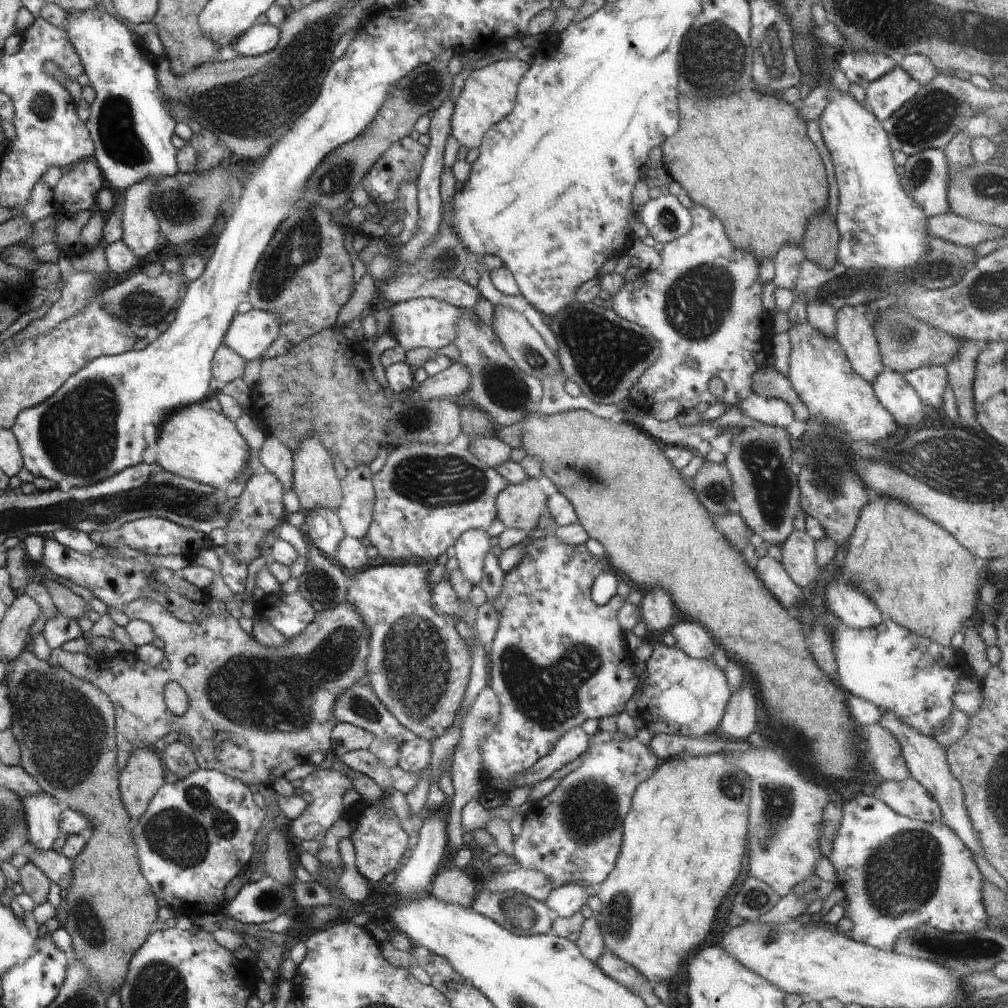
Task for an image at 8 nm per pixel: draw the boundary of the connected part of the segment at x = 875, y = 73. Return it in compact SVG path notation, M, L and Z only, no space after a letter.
M856 50L843 53L838 66L850 82L865 87L894 70L897 66L897 59L882 52Z

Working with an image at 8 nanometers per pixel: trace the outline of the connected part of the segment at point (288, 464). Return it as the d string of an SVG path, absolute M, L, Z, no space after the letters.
M265 437L262 447L257 451L260 462L270 474L276 474L284 489L288 490L293 487L293 452L278 438Z

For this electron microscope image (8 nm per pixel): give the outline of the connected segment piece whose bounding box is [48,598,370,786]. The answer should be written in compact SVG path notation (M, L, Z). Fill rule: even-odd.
M139 599L130 602L124 608L124 614L129 620L140 619L152 625L156 637L165 642L165 658L170 661L168 670L162 668L150 669L142 665L137 657L119 652L105 659L90 658L83 653L62 650L61 647L51 650L48 662L50 666L58 666L68 670L70 674L94 683L106 693L106 696L117 709L117 741L118 766L124 769L128 756L136 748L152 748L156 740L160 740L170 732L186 732L191 738L193 753L199 768L224 770L226 776L240 780L242 784L270 784L272 777L284 776L297 762L307 762L308 756L314 752L323 755L332 753L331 730L338 720L334 718L334 702L336 698L356 684L366 675L366 660L368 660L368 628L364 626L358 608L347 599L334 608L317 611L314 620L306 626L302 634L294 636L290 642L278 648L266 648L246 630L240 627L238 618L215 616L208 612L208 618L202 622L180 621L166 607L156 600ZM168 682L180 684L189 698L188 710L183 715L175 715L170 710L164 710L164 689ZM222 740L230 740L234 744L246 746L252 754L254 764L240 774L240 770L216 768L216 748Z

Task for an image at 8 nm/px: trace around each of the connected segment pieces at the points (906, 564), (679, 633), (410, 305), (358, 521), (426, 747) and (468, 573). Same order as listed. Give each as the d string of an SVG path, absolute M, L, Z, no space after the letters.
M874 496L862 508L849 539L848 554L840 568L844 578L862 588L876 602L880 612L898 626L907 628L916 636L924 636L938 644L953 647L952 637L969 623L985 580L983 572L975 564L975 556L946 528L888 496Z
M686 620L672 626L668 636L675 639L675 645L694 660L708 660L714 656L715 640L708 630L696 621Z
M430 297L393 303L388 306L388 309L391 314L391 327L388 333L396 338L406 352L418 348L439 350L447 346L454 340L456 324L462 318L462 310L459 308L444 300Z
M370 462L352 466L346 473L339 480L342 498L336 513L345 536L360 540L368 532L373 520L373 473Z
M416 737L410 741L404 741L398 746L398 766L402 770L420 774L430 766L430 748L432 741Z
M472 528L462 533L454 544L458 568L466 580L477 585L482 578L482 568L486 555L491 549L490 534L480 528Z

